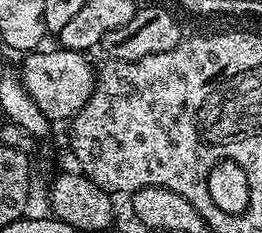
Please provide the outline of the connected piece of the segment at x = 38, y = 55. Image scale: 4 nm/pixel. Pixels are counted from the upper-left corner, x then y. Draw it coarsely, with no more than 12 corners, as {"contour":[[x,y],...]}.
{"contour":[[44,48],[21,80],[49,120],[85,107],[97,73],[83,53]]}

